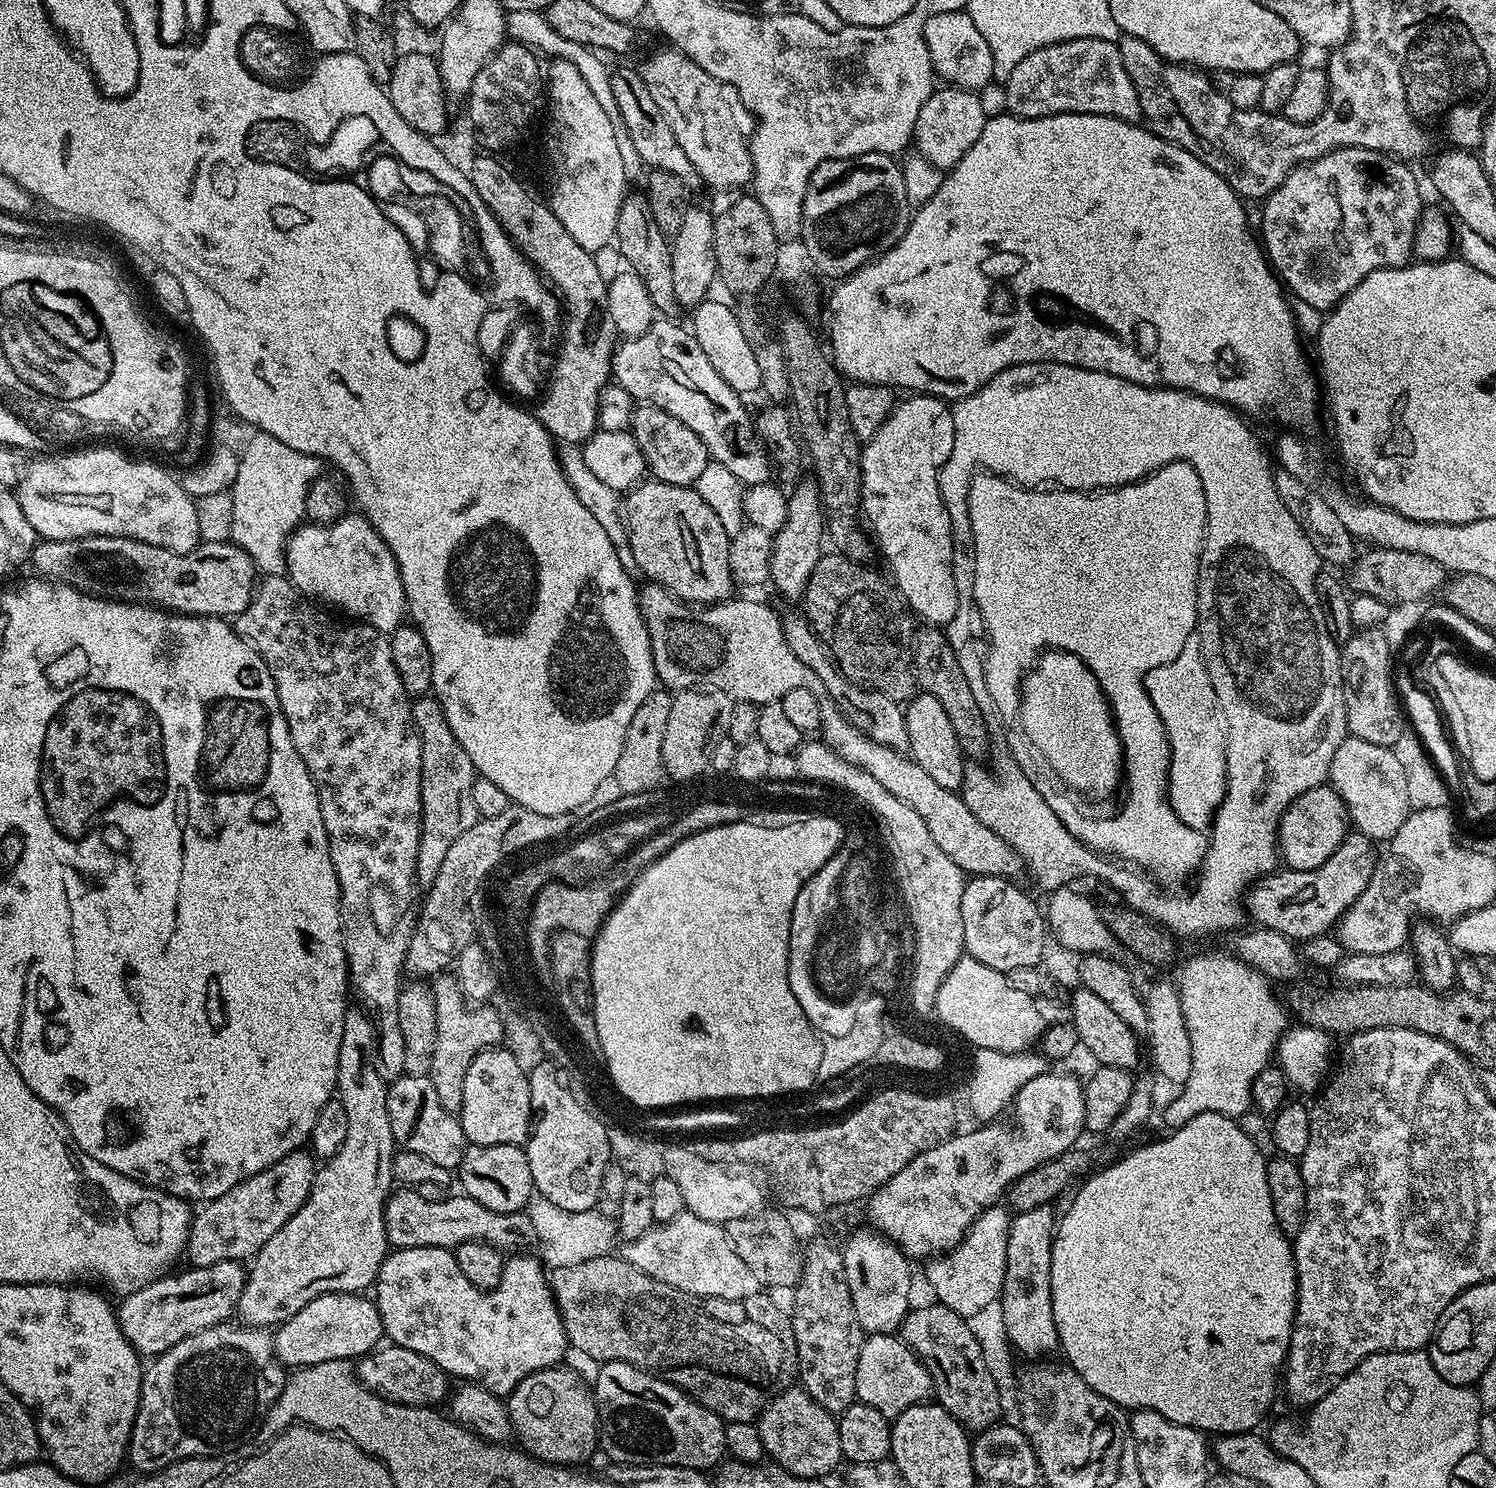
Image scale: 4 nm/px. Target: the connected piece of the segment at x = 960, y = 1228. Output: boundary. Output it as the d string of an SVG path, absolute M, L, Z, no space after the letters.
M1049 1070L1031 1082L1020 1085L1015 1100L1010 1105L1012 1124L984 1122L972 1132L962 1133L942 1141L933 1149L918 1153L902 1170L871 1193L868 1204L868 1220L881 1236L897 1244L909 1258L924 1256L931 1258L937 1254L951 1252L960 1239L970 1230L985 1208L993 1207L996 1200L1005 1195L1008 1189L1022 1174L1058 1158L1073 1147L1080 1132L1085 1131L1084 1086L1078 1079L1064 1072Z

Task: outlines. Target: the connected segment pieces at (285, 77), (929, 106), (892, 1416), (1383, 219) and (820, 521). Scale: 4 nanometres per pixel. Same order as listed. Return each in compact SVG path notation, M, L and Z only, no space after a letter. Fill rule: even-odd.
M298 18L292 24L264 24L264 20L256 20L256 24L248 24L244 32L240 32L240 40L236 40L236 64L240 64L240 72L248 76L248 80L256 80L260 88L272 88L272 92L300 92L300 88L312 84L312 76L320 72L324 60L332 60L329 52L317 52L308 43L300 31Z
M944 86L944 89L935 89L930 98L927 99L926 105L918 114L918 122L915 123L913 137L918 142L920 154L925 160L941 170L950 170L957 164L970 150L970 146L981 137L982 130L985 128L985 122L988 117L982 110L982 104L979 95L971 89L957 88L955 86Z
M868 1334L858 1354L858 1374L856 1375L856 1400L866 1406L874 1406L878 1414L888 1420L895 1420L910 1406L925 1403L933 1395L932 1376L926 1366L908 1344L896 1334Z
M1339 148L1322 158L1310 161L1308 164L1299 164L1285 178L1282 186L1278 186L1278 190L1274 190L1268 195L1262 204L1264 213L1260 216L1258 236L1262 241L1264 255L1268 257L1268 263L1272 265L1273 269L1278 273L1285 289L1295 299L1306 302L1306 306L1316 307L1323 314L1327 313L1329 310L1335 308L1337 302L1346 294L1350 294L1350 290L1354 290L1354 286L1358 286L1358 282L1362 282L1362 278L1374 274L1374 270L1402 268L1413 259L1412 243L1416 237L1416 227L1420 221L1422 203L1420 204L1420 188L1416 185L1416 176L1408 168L1411 167L1405 161L1399 158L1393 158L1382 152L1375 152L1369 148Z
M808 478L798 483L794 490L789 491L787 504L787 520L775 533L772 542L771 574L769 581L780 593L796 601L803 597L808 585L810 574L824 555L822 538L826 536L824 522L823 497L813 479Z

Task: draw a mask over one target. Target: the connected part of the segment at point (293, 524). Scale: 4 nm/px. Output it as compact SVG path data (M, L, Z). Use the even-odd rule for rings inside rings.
M255 433L249 440L244 452L239 455L238 466L236 472L236 478L230 487L230 493L232 495L232 530L231 530L231 541L239 546L240 549L246 550L250 554L252 560L255 562L257 569L263 575L280 576L283 575L287 568L285 566L285 546L288 542L289 537L296 531L296 529L303 523L305 519L305 502L306 494L309 492L309 487L317 479L323 471L323 461L317 459L316 456L310 456L297 452L292 447L287 446L284 442L280 442L278 438L274 438L273 435L266 433Z

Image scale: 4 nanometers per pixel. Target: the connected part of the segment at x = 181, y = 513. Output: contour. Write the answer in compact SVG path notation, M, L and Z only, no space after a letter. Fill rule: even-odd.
M85 447L81 452L72 452L69 456L48 456L45 460L36 460L32 465L27 465L26 471L21 475L18 481L18 487L15 489L14 495L17 502L22 506L22 514L26 514L26 522L30 522L30 526L34 526L37 537L46 540L77 540L78 538L86 538L87 536L125 536L131 540L138 542L146 542L150 546L158 546L159 548L168 548L171 552L189 552L194 550L196 545L201 543L198 528L198 514L196 513L197 501L189 496L183 488L181 481L164 468L159 468L156 464L147 464L146 461L131 460L128 456L123 456L123 451L95 451Z

